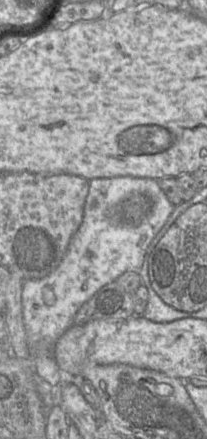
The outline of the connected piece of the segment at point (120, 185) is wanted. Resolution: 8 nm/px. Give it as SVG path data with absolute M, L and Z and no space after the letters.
M113 176L90 179L82 223L72 238L69 247L56 269L44 278L24 280L22 285L22 308L31 359L35 373L51 385L61 386L61 377L54 348L58 339L74 324L79 308L98 290L127 271L139 271L146 260L149 245L164 226L174 210L159 186L159 179L142 176Z

